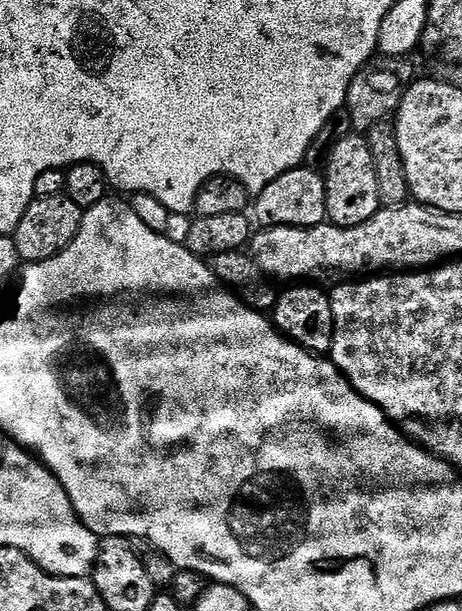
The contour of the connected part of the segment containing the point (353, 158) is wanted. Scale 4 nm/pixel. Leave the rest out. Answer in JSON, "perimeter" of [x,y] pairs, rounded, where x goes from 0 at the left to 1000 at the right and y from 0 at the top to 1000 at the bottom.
{"perimeter":[[[764,219],[740,226],[740,232],[723,239],[723,252],[714,252],[697,286],[706,304],[710,360],[734,373],[784,370],[823,345],[827,336],[818,318],[818,285],[810,285],[810,259],[786,221]]]}

